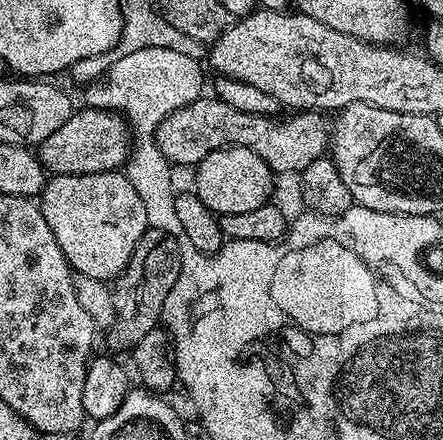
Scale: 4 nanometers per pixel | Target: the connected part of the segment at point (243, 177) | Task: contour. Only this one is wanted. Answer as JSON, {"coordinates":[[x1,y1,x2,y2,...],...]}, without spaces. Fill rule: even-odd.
{"coordinates":[[228,146,222,150,211,152,195,167,197,175,193,178,192,189,207,204,214,214,230,214,231,212,252,212,254,208,266,205,270,201,269,193,273,190,275,175,265,161,251,148]]}

